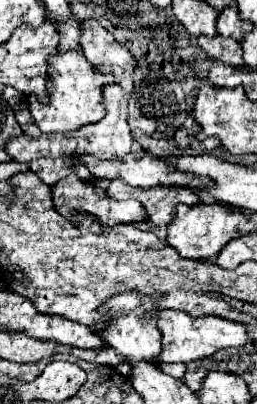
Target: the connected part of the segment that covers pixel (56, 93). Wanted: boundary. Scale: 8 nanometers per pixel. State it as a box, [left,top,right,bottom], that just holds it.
[27,49,114,133]

